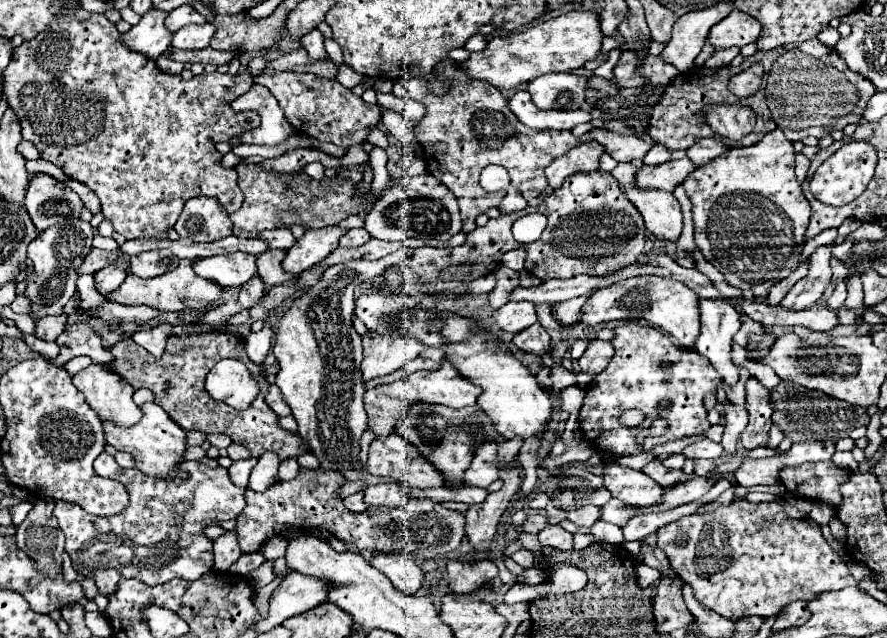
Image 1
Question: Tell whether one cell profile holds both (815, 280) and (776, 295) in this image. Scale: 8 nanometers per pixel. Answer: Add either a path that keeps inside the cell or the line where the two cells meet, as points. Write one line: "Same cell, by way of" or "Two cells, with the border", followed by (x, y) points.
Two cells, with the border (780, 306), (780, 303), (790, 292), (790, 289), (809, 272), (807, 262)

